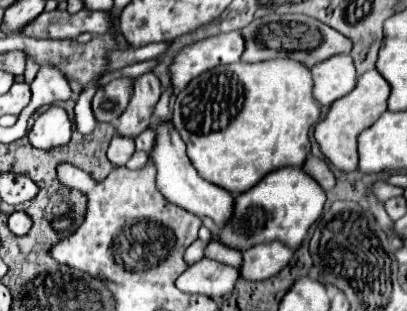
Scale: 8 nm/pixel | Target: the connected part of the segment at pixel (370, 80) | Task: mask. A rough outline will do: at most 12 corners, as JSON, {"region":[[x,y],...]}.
{"region":[[376,72],[330,104],[316,124],[322,154],[358,168],[356,136],[384,112],[390,88]]}

